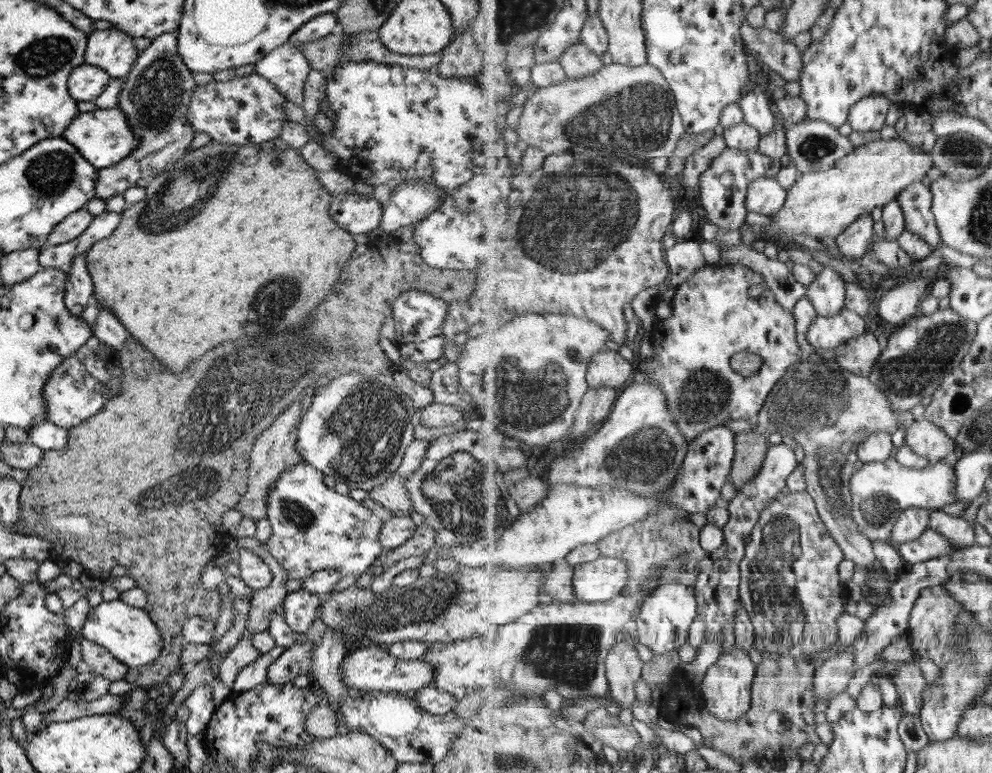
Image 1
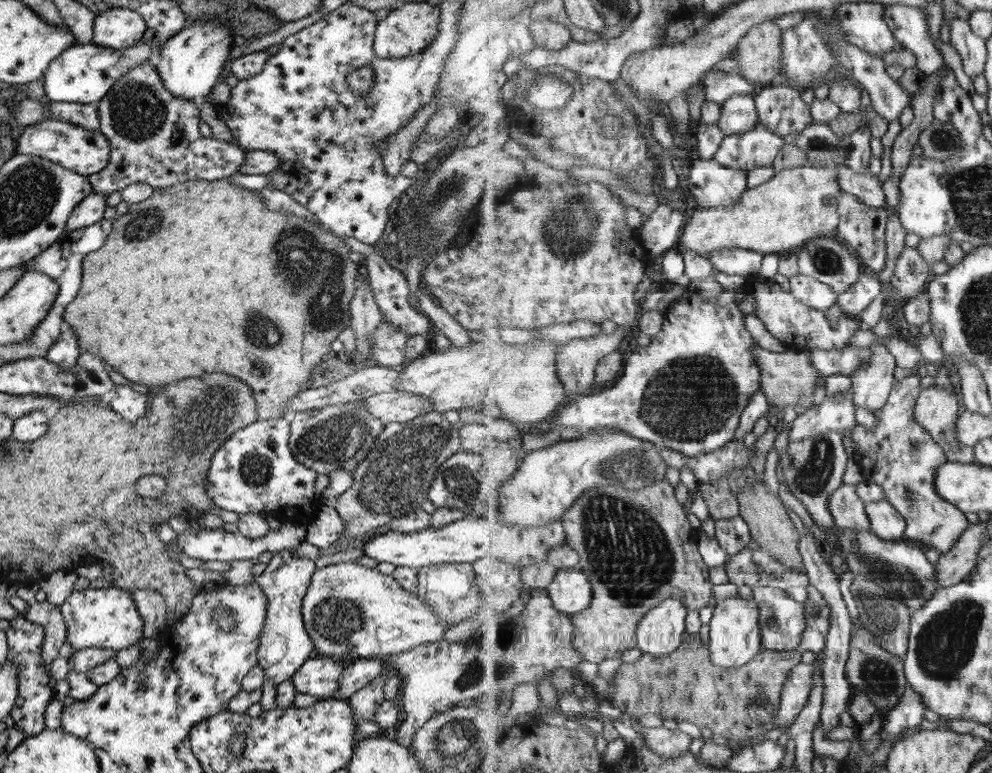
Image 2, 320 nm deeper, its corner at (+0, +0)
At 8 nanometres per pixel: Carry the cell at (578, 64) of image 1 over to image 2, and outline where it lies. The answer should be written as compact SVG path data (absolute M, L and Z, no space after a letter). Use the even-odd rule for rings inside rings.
M545 19L528 25L531 28L531 37L541 48L560 52L569 46L569 42L573 42L571 30L559 22Z

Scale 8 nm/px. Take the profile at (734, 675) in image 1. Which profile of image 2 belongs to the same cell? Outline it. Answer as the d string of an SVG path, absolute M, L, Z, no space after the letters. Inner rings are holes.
M738 595L713 604L713 618L708 624L703 624L698 633L710 650L714 666L733 668L747 665L763 650L759 604L755 599L745 600Z

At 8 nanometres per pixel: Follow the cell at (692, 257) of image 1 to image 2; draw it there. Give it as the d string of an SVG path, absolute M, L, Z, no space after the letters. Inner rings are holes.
M733 248L716 250L709 260L719 271L748 278L757 277L761 271L765 255L756 250Z

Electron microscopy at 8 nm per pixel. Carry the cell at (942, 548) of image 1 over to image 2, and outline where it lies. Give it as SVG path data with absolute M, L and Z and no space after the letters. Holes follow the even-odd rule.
M912 372L900 381L894 381L888 403L876 414L877 424L867 429L856 424L851 438L856 444L855 456L862 464L866 477L887 495L887 501L901 512L907 522L906 539L919 541L941 553L959 542L959 538L971 527L962 510L945 500L937 488L937 469L947 463L943 447L915 418L917 399L920 396L921 376Z

